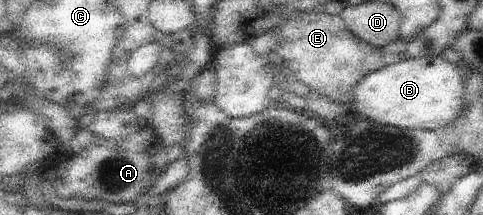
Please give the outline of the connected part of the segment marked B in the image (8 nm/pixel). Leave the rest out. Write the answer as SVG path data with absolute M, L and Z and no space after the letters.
M441 57L405 58L368 74L355 86L351 102L347 105L350 114L376 125L404 129L434 131L451 124L466 107L467 80L461 77L461 66Z

